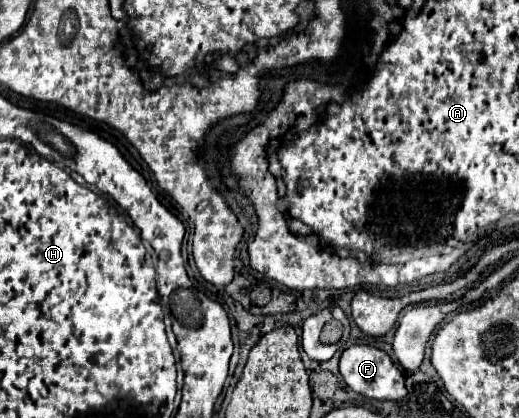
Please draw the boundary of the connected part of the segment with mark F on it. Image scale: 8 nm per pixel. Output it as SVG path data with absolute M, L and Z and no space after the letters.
M349 346L339 362L339 370L341 376L345 380L345 384L367 396L367 398L375 398L375 400L401 400L407 394L405 388L405 378L403 374L397 370L397 366L393 364L393 360L379 348L375 346Z

